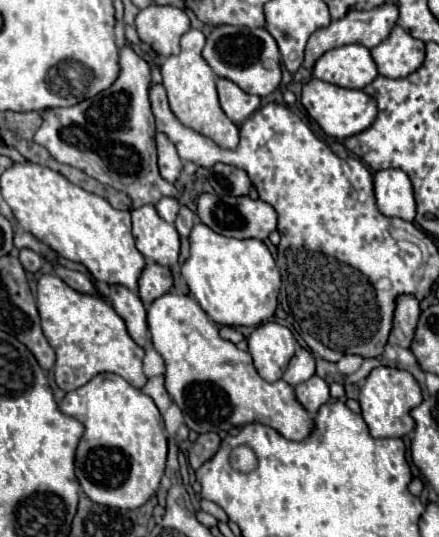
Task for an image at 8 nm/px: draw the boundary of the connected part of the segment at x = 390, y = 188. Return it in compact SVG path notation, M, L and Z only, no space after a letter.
M385 169L375 173L375 197L377 207L387 217L401 217L405 221L415 219L415 197L409 177L401 169Z

